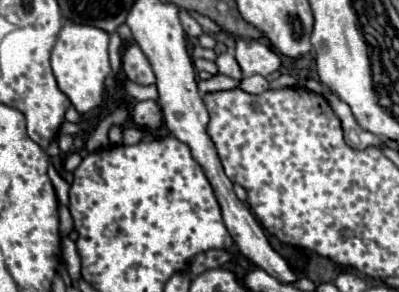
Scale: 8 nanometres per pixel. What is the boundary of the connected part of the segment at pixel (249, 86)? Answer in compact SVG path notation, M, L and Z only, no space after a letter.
M262 75L246 77L246 79L242 79L240 89L244 89L246 93L252 93L252 95L258 95L258 93L262 93L262 91L268 89L268 81L266 81Z

